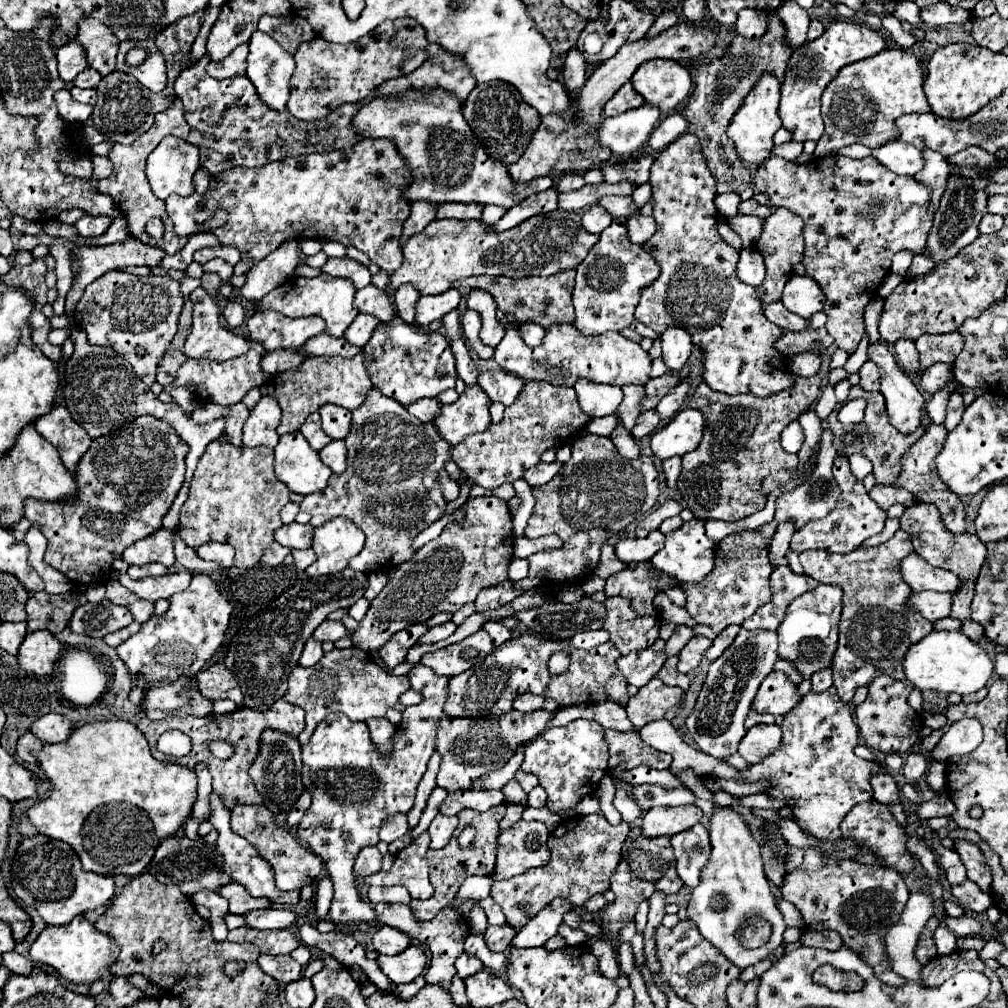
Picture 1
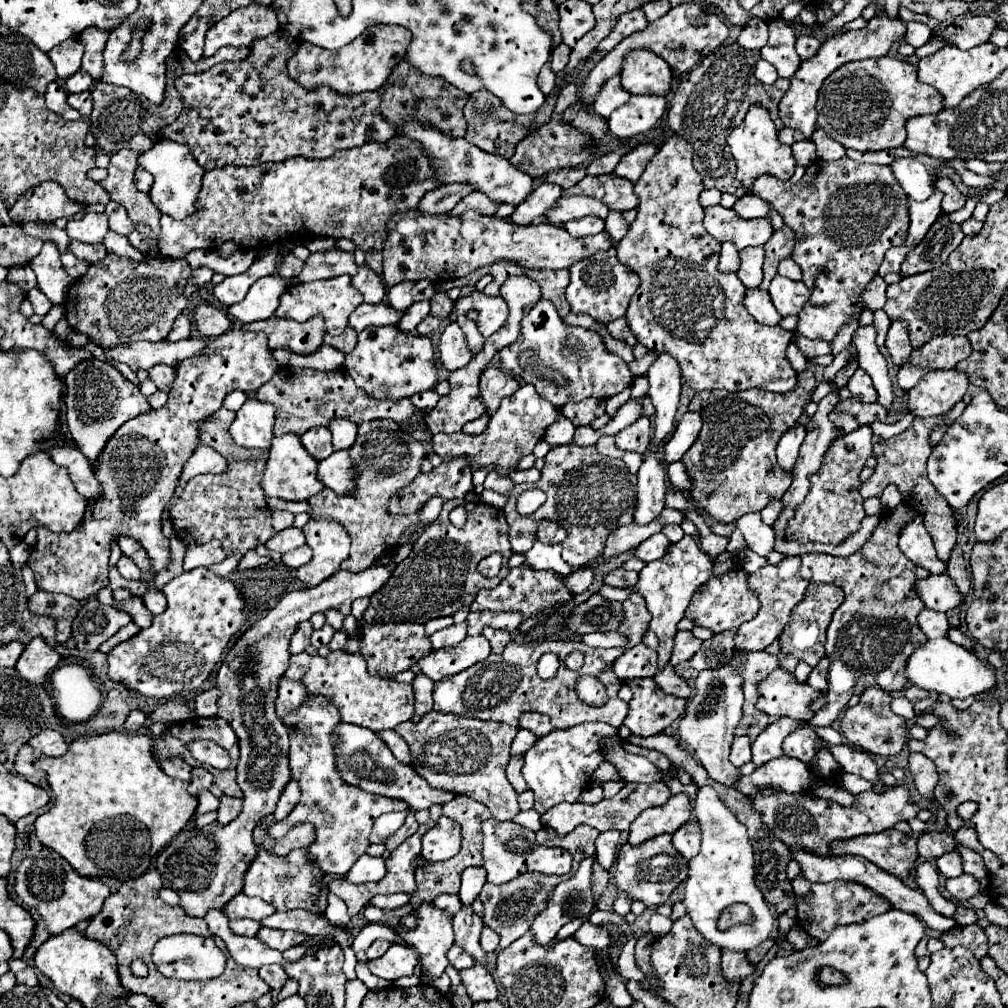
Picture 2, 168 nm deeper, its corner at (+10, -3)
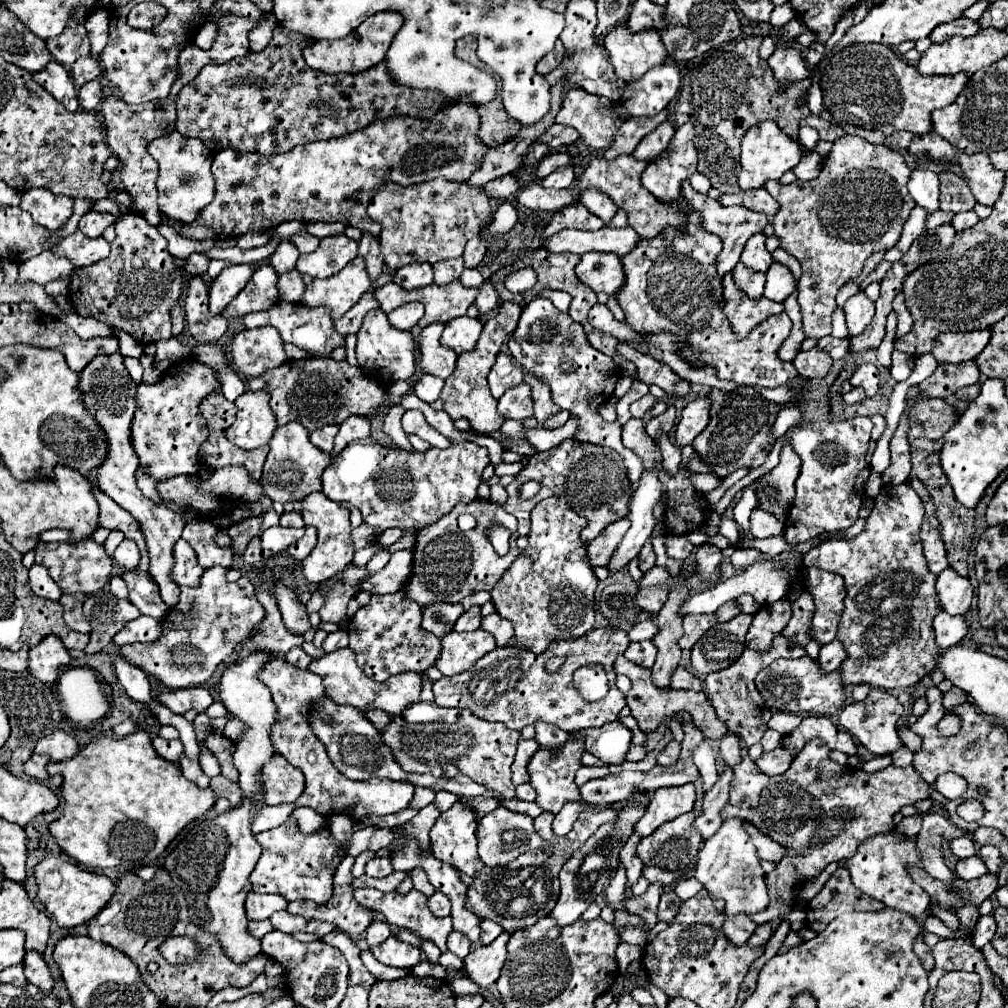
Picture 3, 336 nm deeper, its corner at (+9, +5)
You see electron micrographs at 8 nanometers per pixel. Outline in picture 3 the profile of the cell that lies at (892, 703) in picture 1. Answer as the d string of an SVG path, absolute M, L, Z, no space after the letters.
M871 689L867 699L859 703L851 703L841 711L839 725L849 735L853 735L861 745L865 745L873 755L891 755L903 745L897 735L897 721L903 713L905 713L905 707L891 693L881 689Z

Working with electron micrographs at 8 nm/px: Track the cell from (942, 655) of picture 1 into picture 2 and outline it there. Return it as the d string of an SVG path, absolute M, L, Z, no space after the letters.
M928 639L922 647L918 647L908 661L906 677L910 685L930 691L978 691L978 695L982 695L996 685L994 669L984 665L972 651L952 643L950 639Z

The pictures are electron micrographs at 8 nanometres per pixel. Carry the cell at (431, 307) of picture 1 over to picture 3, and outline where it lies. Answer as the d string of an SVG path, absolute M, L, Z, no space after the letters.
M413 301L413 303L405 303L405 305L401 305L401 307L397 307L395 311L391 311L389 315L389 323L393 325L393 327L397 327L397 329L413 329L417 323L419 323L419 319L423 317L423 303L419 303L419 301Z

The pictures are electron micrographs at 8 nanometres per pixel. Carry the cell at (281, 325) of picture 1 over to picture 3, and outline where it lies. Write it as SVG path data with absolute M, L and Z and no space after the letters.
M275 303L271 309L261 311L261 313L247 313L247 317L243 317L245 327L253 329L253 327L263 327L263 325L271 325L281 333L281 339L285 343L293 343L305 351L309 351L311 355L317 357L327 357L335 347L345 345L345 339L333 331L333 319L329 315L327 307L303 307L301 303Z

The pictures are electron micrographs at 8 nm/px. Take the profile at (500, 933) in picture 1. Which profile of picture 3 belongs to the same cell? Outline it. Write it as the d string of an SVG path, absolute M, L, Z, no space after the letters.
M481 921L481 943L483 943L483 945L493 943L501 933L503 933L503 929L499 927L499 923Z

